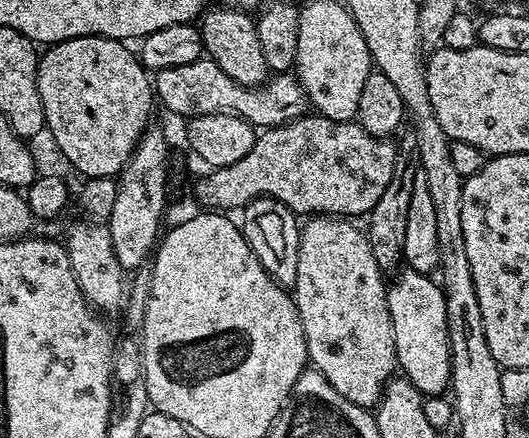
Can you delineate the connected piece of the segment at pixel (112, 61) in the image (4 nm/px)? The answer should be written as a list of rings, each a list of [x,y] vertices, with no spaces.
[[[89,35],[88,37],[76,37],[63,43],[47,46],[41,52],[38,60],[38,92],[42,102],[42,112],[46,118],[45,130],[48,135],[50,131],[55,145],[58,146],[59,153],[86,179],[105,179],[117,176],[122,168],[126,166],[134,150],[138,148],[138,143],[142,140],[142,134],[151,126],[150,114],[153,113],[154,107],[156,108],[156,92],[152,86],[152,79],[146,68],[142,66],[139,56],[135,52],[133,55],[126,47],[129,46],[121,39],[109,39],[103,35]]]

